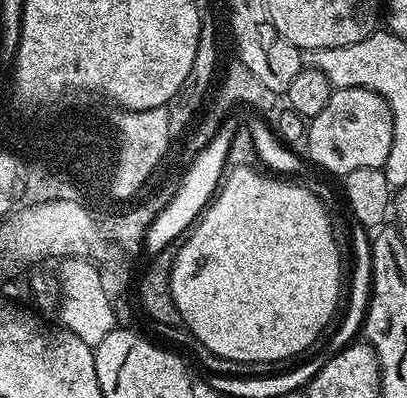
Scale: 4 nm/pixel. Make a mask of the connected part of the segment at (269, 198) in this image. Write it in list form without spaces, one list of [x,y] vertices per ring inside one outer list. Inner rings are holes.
[[[234,167],[224,176],[223,182],[220,184],[219,190],[213,195],[211,202],[205,207],[203,214],[197,219],[195,226],[188,232],[186,241],[182,247],[176,250],[176,256],[171,269],[170,275],[170,294],[174,299],[175,305],[178,306],[179,313],[182,315],[182,324],[185,327],[189,326],[189,331],[210,351],[213,355],[218,355],[221,359],[230,359],[233,363],[277,363],[280,359],[289,359],[292,355],[297,355],[300,351],[305,351],[317,338],[321,335],[321,330],[328,325],[333,319],[333,314],[337,311],[337,302],[339,304],[343,299],[343,285],[341,289],[341,251],[337,248],[337,239],[333,236],[333,223],[329,220],[329,211],[321,204],[321,199],[313,191],[308,191],[305,187],[300,187],[297,183],[288,183],[290,181],[285,177],[274,177],[272,174],[266,173],[261,169],[252,167]]]

